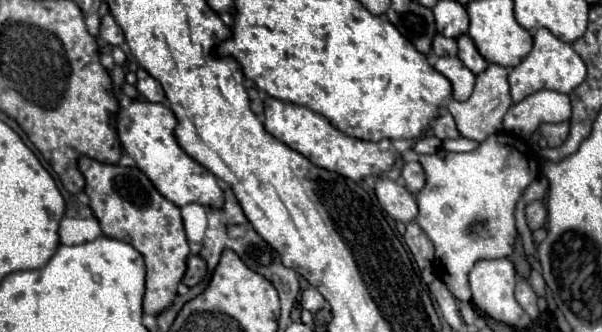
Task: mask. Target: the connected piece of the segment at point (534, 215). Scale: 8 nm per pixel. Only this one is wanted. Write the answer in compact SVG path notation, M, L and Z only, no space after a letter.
M531 202L525 206L525 218L527 218L527 224L531 230L537 230L537 228L543 228L545 226L545 218L547 218L547 208L543 202Z

